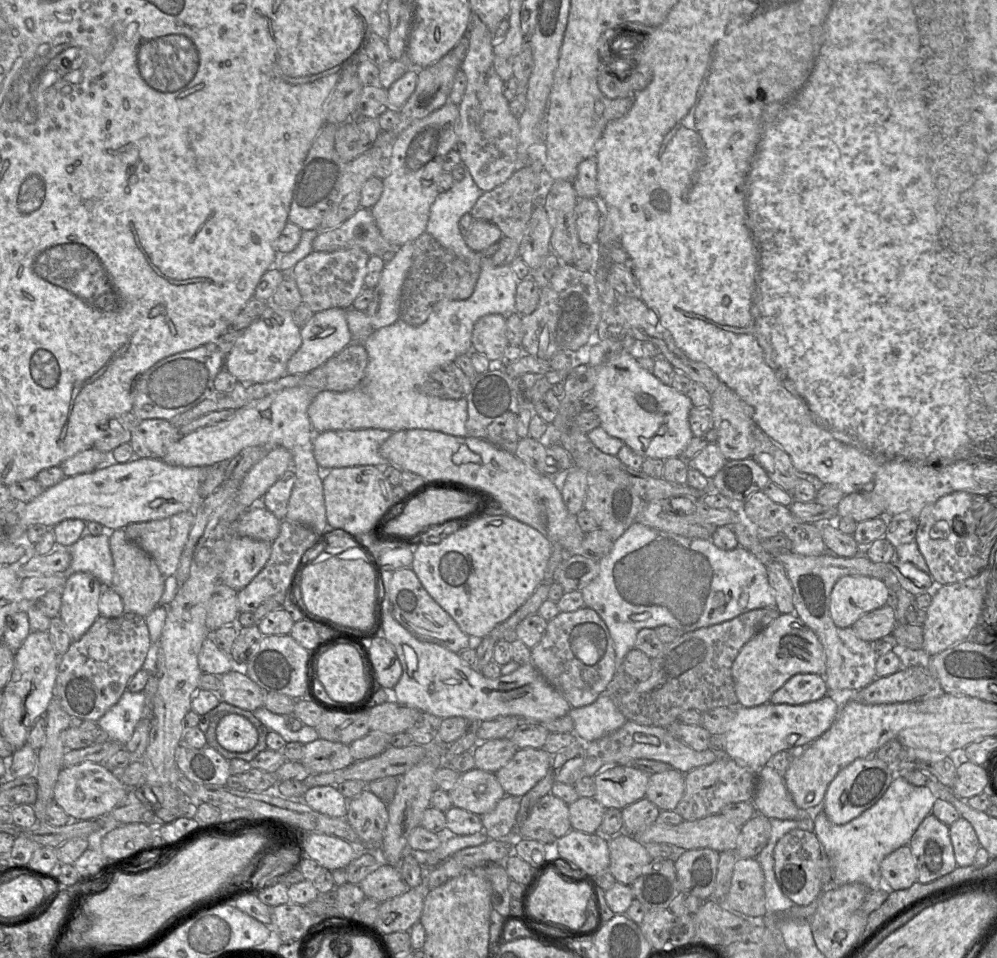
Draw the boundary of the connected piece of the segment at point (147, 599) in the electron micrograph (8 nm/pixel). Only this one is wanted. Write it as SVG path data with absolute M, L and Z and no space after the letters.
M117 529L108 533L115 569L111 588L121 596L125 612L133 612L146 617L159 605L167 577L160 572L149 554L127 539L124 529Z

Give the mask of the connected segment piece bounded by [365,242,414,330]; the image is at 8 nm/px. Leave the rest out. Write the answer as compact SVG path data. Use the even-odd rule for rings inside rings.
M413 242L397 247L394 256L384 265L373 289L373 299L365 311L374 330L399 320L402 286L412 264L413 251Z

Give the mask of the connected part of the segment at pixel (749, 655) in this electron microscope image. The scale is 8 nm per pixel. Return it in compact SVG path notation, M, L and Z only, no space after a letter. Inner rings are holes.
M780 614L740 650L732 665L738 705L754 707L770 702L772 695L792 676L814 673L824 677L826 655L817 635L796 614Z

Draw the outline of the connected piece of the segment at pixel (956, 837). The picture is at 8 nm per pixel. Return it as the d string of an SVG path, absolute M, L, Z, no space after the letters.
M960 817L949 827L958 867L974 864L980 842L972 824L964 817Z

